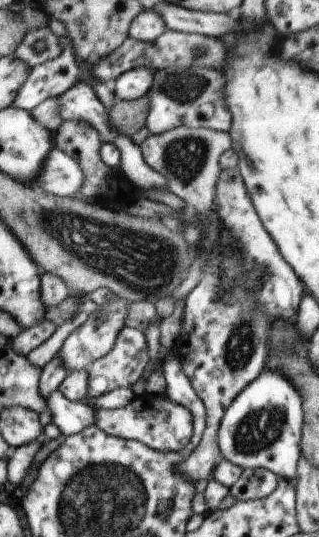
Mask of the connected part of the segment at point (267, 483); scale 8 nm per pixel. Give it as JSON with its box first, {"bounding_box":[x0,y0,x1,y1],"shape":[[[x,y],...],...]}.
{"bounding_box":[228,468,277,502],"shape":[[[263,468],[242,469],[239,479],[228,488],[236,502],[267,497],[277,487],[277,476]]]}

